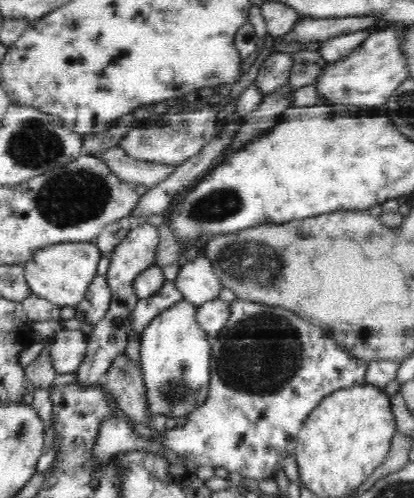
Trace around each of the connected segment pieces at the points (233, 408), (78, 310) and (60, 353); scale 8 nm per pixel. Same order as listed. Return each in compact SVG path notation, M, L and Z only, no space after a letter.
M238 298L230 305L229 321L212 337L210 388L204 404L190 414L186 424L151 439L161 442L173 459L188 458L196 466L226 468L229 472L238 472L244 481L253 482L276 474L282 468L282 462L294 454L304 420L326 394L354 384L366 384L369 361L352 356L347 352L347 346L340 345L336 338L320 338L320 346L310 346L318 332L290 309Z
M96 276L84 300L75 306L75 317L79 321L94 325L102 320L108 310L112 299L107 279L104 276Z
M64 328L46 342L52 366L58 374L77 372L87 354L87 340L83 332Z

